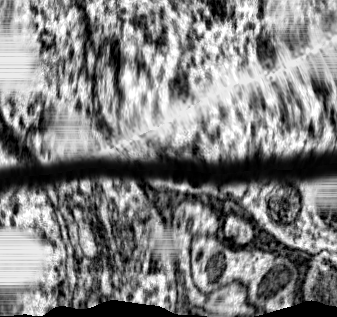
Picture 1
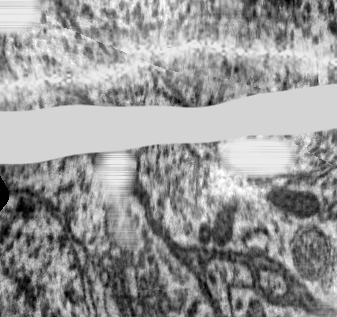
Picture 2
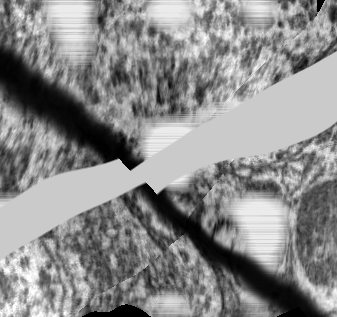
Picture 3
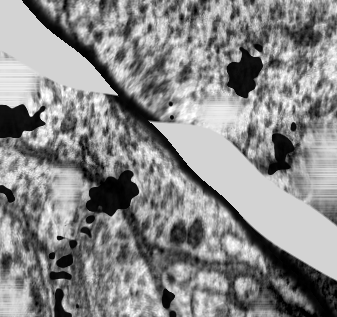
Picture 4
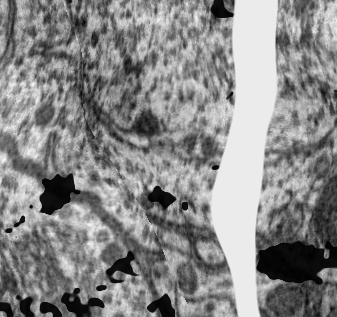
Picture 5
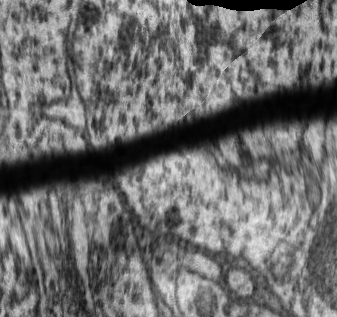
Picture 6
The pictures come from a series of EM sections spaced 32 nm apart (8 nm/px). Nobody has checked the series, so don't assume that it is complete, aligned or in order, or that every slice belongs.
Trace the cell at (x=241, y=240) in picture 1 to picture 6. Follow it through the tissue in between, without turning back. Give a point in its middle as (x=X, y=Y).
(x=241, y=283)

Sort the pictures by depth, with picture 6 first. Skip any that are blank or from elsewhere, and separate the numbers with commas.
6, 5, 4, 3, 2, 1

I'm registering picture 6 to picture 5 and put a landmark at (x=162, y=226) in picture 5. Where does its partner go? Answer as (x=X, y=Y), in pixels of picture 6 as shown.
(x=186, y=248)

